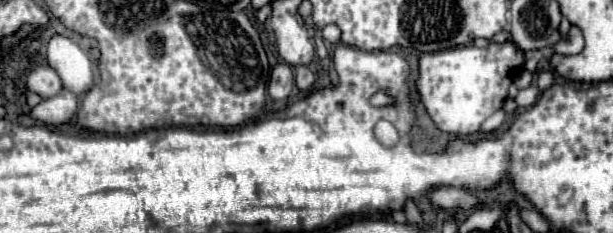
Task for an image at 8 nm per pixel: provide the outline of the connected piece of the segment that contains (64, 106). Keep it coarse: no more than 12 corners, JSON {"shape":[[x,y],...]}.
{"shape":[[60,91],[44,99],[30,117],[60,125],[76,113],[78,97]]}

